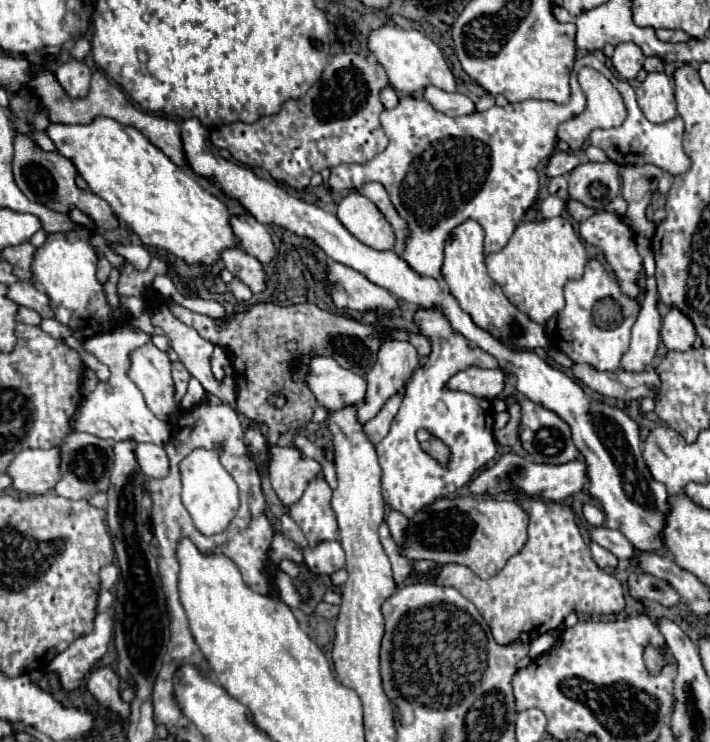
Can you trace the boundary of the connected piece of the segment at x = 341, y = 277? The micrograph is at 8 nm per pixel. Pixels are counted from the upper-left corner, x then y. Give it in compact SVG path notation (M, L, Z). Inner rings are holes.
M332 263L326 269L326 281L326 291L338 309L364 313L374 309L394 309L398 305L392 293L370 283L362 273L342 263Z

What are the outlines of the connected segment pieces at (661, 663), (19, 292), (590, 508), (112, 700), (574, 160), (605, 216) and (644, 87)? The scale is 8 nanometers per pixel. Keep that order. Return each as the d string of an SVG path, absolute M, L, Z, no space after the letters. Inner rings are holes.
M646 645L644 661L646 661L646 669L650 671L650 675L658 675L662 671L662 667L666 667L666 657L664 657L662 649L656 649L652 645Z
M16 281L16 283L12 283L8 287L6 297L12 299L16 305L24 305L24 307L34 309L40 317L54 317L48 297L44 293L40 293L30 281Z
M592 503L585 504L583 506L583 516L586 517L586 521L594 527L600 527L604 523L604 513L603 511Z
M98 667L90 673L86 685L88 691L94 695L94 699L116 713L118 717L128 717L130 715L130 705L120 699L118 693L118 675L110 667Z
M554 153L548 161L548 167L546 167L546 175L548 177L558 177L558 175L568 175L574 167L578 167L580 159L576 155L568 155L568 153Z
M598 211L594 213L588 221L580 223L580 237L592 245L596 245L598 249L602 249L608 265L612 267L618 285L622 289L624 295L636 299L640 295L640 287L638 287L638 275L642 271L642 257L636 251L636 241L634 241L634 231L630 229L630 225L616 213L610 211Z
M648 73L642 85L636 89L638 105L648 121L666 123L676 117L674 85L664 73Z

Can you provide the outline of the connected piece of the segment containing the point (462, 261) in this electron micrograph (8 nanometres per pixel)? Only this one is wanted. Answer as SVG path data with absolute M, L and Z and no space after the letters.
M466 221L458 225L452 233L452 239L446 243L444 249L444 267L442 277L450 289L450 293L456 297L458 305L464 313L472 317L472 321L494 335L500 343L514 351L534 351L534 349L546 349L550 345L550 339L546 335L544 325L534 323L528 315L518 311L502 293L502 289L490 279L486 265L484 265L484 231L476 221Z

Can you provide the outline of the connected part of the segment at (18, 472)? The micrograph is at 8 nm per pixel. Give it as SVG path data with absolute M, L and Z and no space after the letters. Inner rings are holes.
M24 449L20 451L6 475L12 477L12 489L26 495L44 495L52 491L60 479L60 449Z

